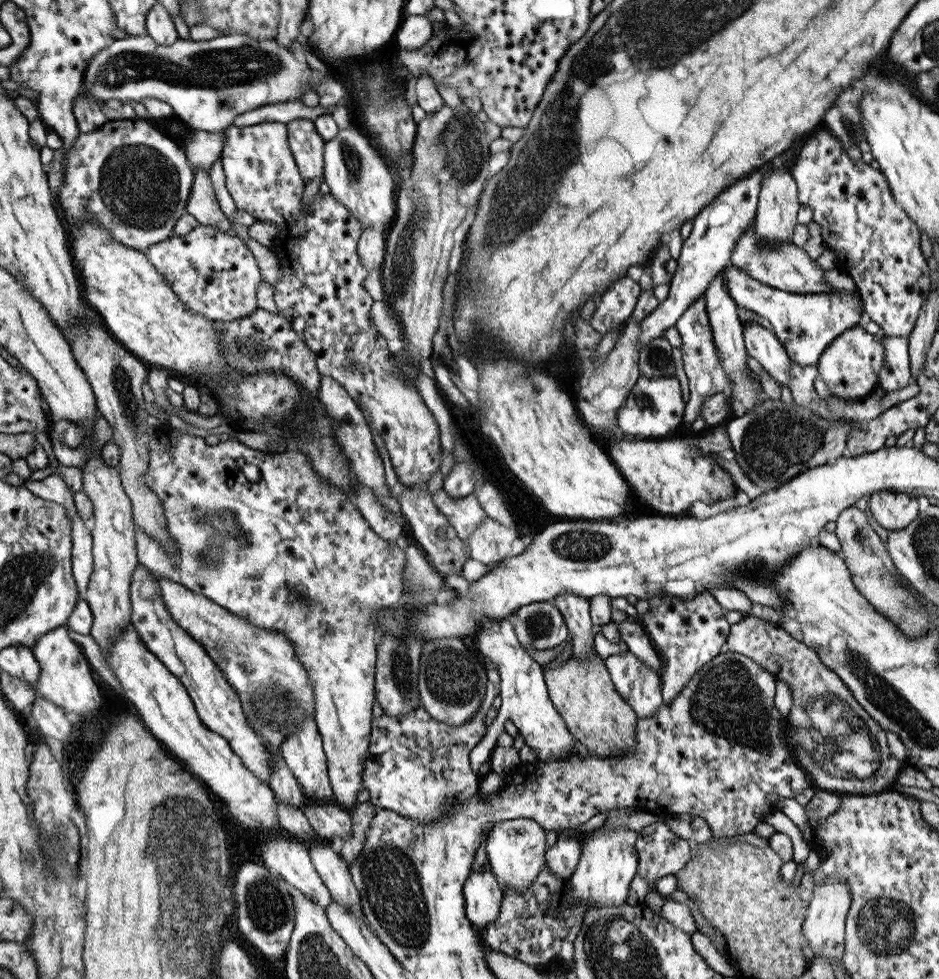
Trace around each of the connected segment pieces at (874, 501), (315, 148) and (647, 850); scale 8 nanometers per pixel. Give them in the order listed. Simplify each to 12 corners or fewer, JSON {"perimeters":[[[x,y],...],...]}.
{"perimeters":[[[876,492],[868,497],[874,520],[900,530],[918,514],[917,496]],[[308,119],[287,123],[306,182],[326,169],[323,136]],[[664,818],[639,832],[638,876],[654,890],[692,857]]]}

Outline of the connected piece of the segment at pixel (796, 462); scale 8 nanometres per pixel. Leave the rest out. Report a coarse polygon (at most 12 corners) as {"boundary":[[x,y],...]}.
{"boundary":[[768,399],[727,422],[736,462],[778,489],[847,452],[853,422]]}

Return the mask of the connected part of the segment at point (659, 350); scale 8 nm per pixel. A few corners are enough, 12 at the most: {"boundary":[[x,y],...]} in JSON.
{"boundary":[[664,337],[645,344],[638,361],[641,378],[677,378]]}

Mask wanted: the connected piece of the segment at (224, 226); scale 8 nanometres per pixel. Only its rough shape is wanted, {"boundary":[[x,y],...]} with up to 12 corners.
{"boundary":[[198,167],[186,212],[200,225],[237,236],[218,205],[209,173]]}

